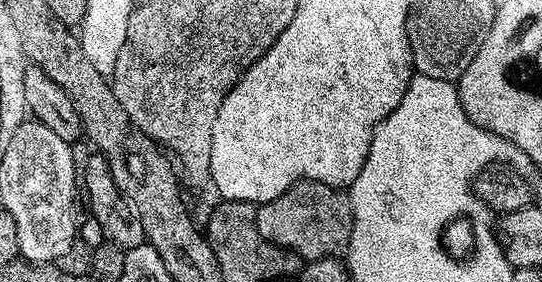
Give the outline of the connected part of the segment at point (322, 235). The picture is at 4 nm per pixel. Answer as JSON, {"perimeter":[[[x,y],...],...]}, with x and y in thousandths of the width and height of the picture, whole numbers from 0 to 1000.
{"perimeter":[[[555,642],[528,670],[528,684],[478,723],[472,794],[491,855],[541,890],[555,922],[618,918],[633,908],[646,869],[649,730],[629,667]]]}

